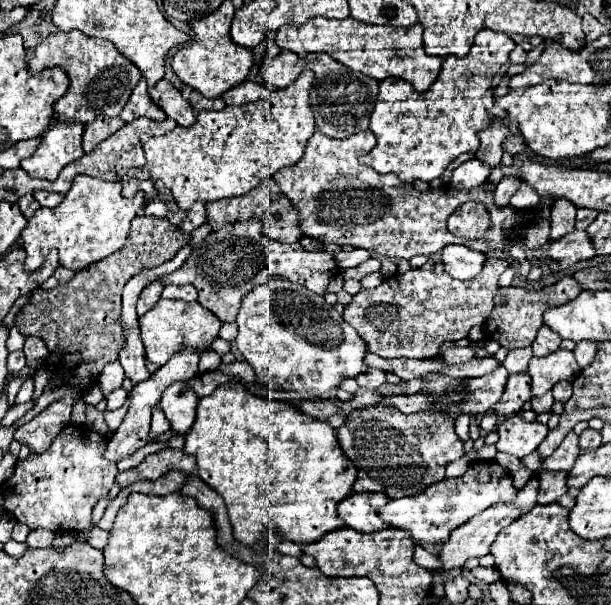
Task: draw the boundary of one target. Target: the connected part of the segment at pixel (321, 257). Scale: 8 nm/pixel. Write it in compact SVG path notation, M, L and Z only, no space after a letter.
M244 220L244 222L238 222L238 224L224 224L222 228L214 230L206 240L202 240L200 244L194 246L190 258L184 262L182 268L178 268L172 274L160 276L158 280L164 286L166 284L192 284L192 286L196 286L196 290L198 290L198 302L204 308L208 308L212 314L216 314L222 322L234 322L244 294L250 292L258 284L266 284L274 276L294 280L294 282L306 286L308 290L312 290L316 294L326 294L328 282L338 272L340 272L340 268L338 268L332 252L326 252L326 250L322 250L322 252L308 252L298 242L294 242L294 244L282 244L278 240L270 240L262 232L262 220Z

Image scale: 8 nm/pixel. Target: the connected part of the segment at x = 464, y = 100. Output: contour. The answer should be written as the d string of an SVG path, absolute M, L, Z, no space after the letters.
M484 28L482 32L478 32L470 52L464 58L458 58L458 56L444 58L442 70L436 82L426 92L416 92L406 80L400 80L400 78L382 80L374 112L370 116L370 130L376 134L376 146L368 152L364 164L372 166L380 174L394 172L402 182L408 182L408 184L414 180L430 182L434 178L440 178L442 172L448 168L448 164L460 154L476 152L480 144L478 132L486 130L492 122L492 116L488 114L482 102L490 86L480 86L480 80L494 78L500 72L500 68L508 62L508 54L514 50L514 46L516 44L508 34L490 32L488 28Z

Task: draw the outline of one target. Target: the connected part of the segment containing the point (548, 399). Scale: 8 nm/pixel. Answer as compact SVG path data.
M546 392L544 396L532 396L530 402L532 402L532 410L536 414L544 414L544 412L550 412L554 398L552 398L552 392Z

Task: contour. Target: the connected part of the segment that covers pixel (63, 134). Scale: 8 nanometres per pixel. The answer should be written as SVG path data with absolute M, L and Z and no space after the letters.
M52 122L40 136L40 146L34 156L22 160L20 168L24 168L32 178L54 180L66 164L84 154L82 134L82 122Z

